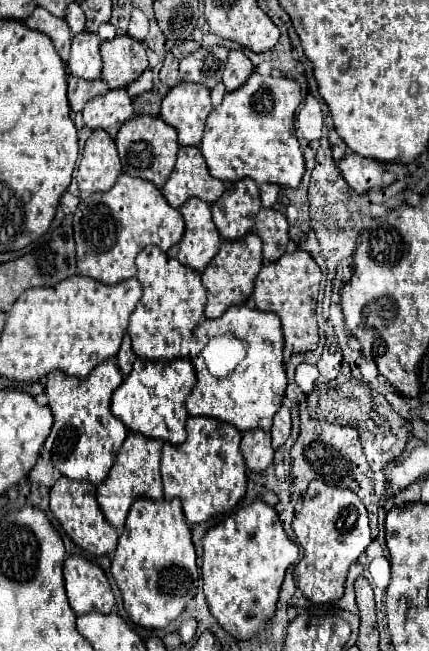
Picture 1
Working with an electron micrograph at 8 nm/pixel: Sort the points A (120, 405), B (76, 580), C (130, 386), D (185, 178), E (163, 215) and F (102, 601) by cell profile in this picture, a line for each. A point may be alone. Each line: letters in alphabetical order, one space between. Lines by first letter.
A C
B F
D
E

